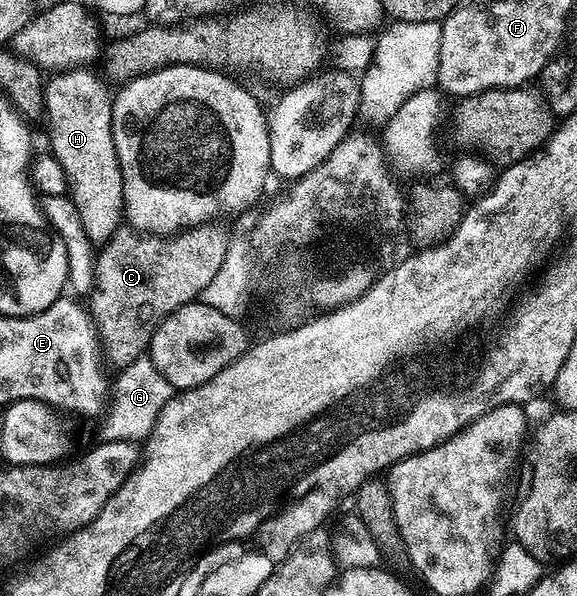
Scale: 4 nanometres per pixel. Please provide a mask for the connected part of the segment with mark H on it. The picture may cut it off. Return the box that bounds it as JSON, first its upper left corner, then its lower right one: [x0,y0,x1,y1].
[40,68,125,244]

